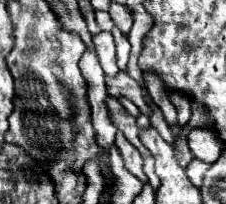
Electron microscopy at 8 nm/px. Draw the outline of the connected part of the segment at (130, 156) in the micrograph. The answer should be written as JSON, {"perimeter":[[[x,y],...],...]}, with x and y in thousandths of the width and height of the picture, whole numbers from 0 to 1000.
{"perimeter":[[[531,642],[513,652],[513,721],[522,721],[522,740],[531,740],[540,779],[549,779],[558,828],[566,828],[593,868],[611,868],[628,897],[655,897],[655,877],[646,877],[646,858],[637,858],[637,838],[628,838],[628,770],[619,770],[611,730],[593,730]]]}

